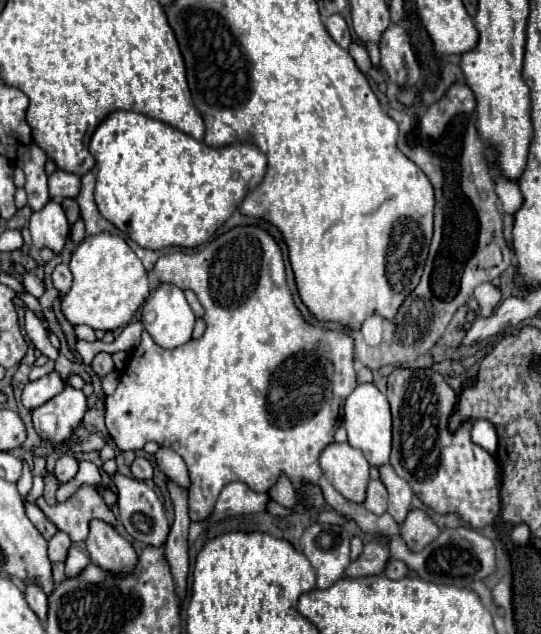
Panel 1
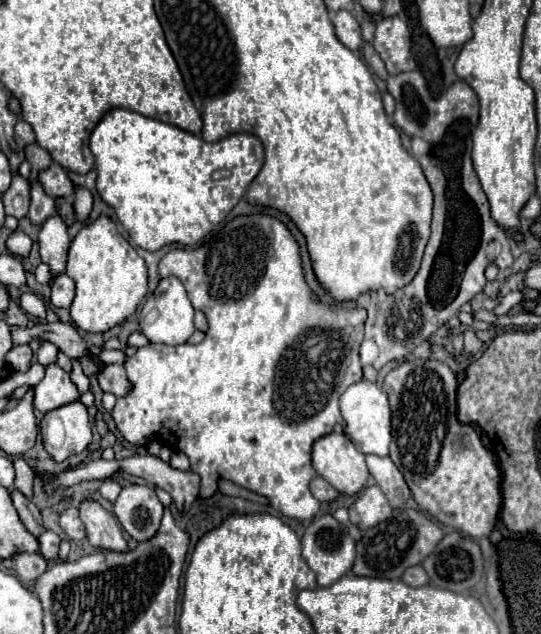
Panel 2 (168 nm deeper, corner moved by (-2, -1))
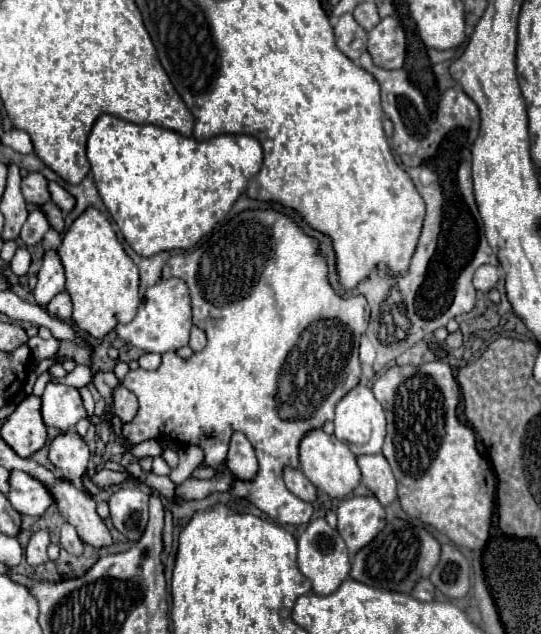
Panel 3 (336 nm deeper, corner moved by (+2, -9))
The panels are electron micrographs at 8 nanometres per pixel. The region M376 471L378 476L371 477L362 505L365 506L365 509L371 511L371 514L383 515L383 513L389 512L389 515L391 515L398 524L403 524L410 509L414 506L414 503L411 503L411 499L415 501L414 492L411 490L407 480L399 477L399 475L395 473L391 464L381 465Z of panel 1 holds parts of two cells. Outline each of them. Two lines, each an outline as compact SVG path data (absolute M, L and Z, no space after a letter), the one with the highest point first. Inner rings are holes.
M384 464L376 469L378 477L381 478L388 491L388 512L398 524L403 524L410 509L414 506L411 499L415 501L414 492L409 483L395 473L391 464Z
M371 477L362 505L371 511L371 514L383 515L388 512L388 491L380 477Z

